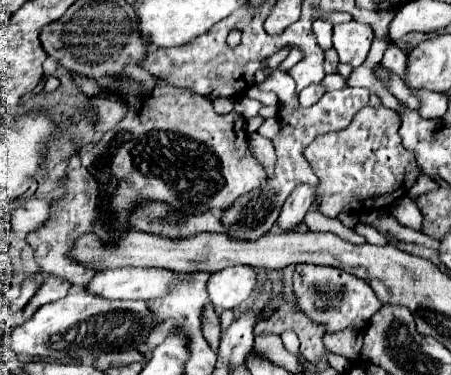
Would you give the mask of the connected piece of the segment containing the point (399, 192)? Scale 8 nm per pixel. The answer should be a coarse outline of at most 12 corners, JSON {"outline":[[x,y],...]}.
{"outline":[[367,106],[305,148],[319,212],[379,210],[419,170],[395,110]]}

